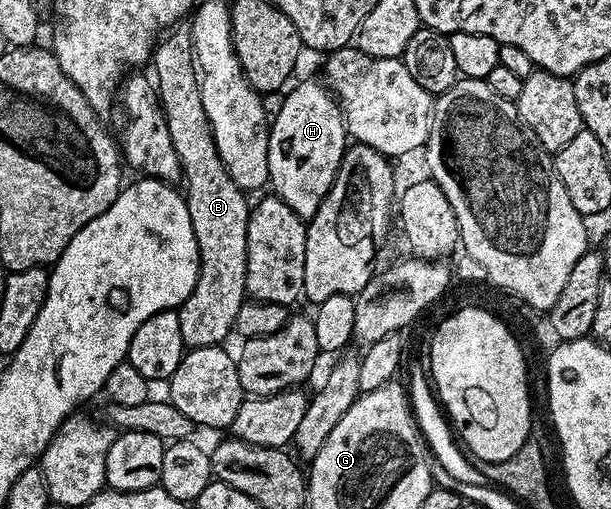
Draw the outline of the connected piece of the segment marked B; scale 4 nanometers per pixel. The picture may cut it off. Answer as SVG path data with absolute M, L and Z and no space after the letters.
M172 29L157 42L150 60L151 74L160 93L160 108L168 118L170 141L178 153L178 161L183 178L188 179L186 198L190 209L190 225L194 225L194 237L198 241L198 257L200 258L200 276L194 285L194 293L186 297L186 301L178 308L182 325L182 341L185 348L214 347L223 344L224 338L233 334L238 317L238 309L246 302L246 261L248 246L248 216L250 214L249 196L240 190L224 168L224 162L216 148L216 142L210 129L210 121L206 117L206 109L202 109L202 93L200 92L200 76L196 73L196 55L192 51L191 30Z

